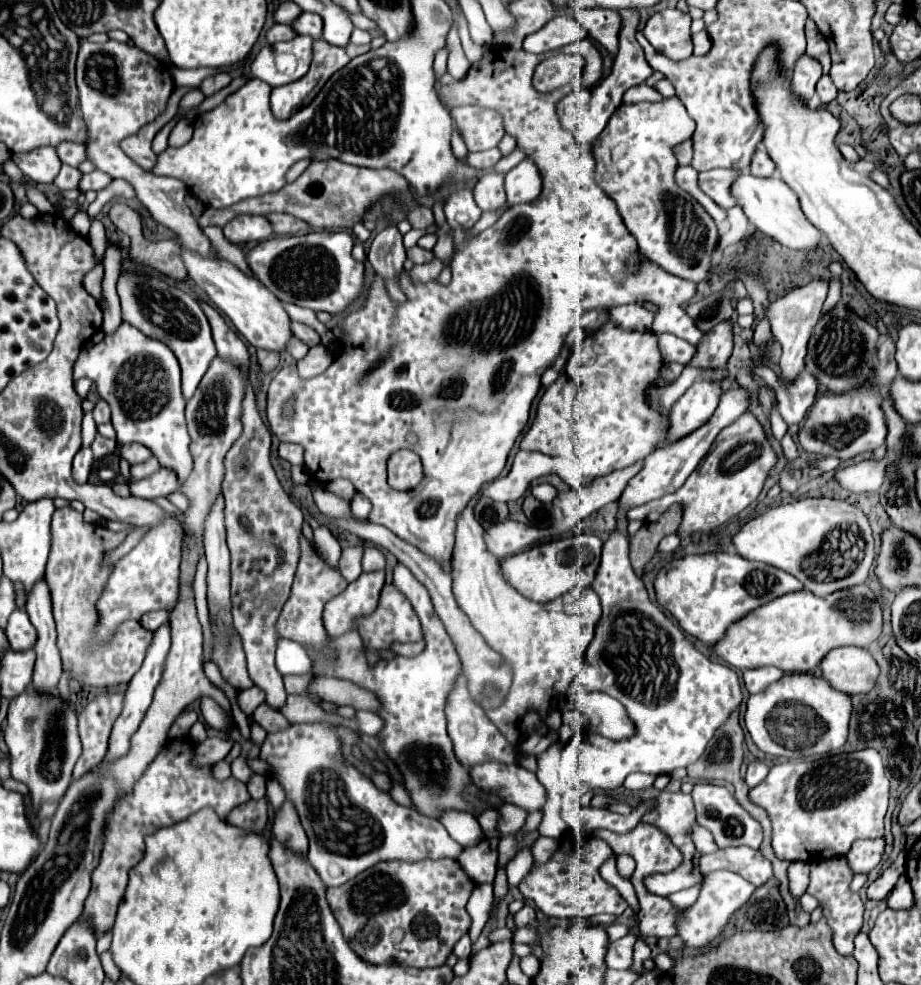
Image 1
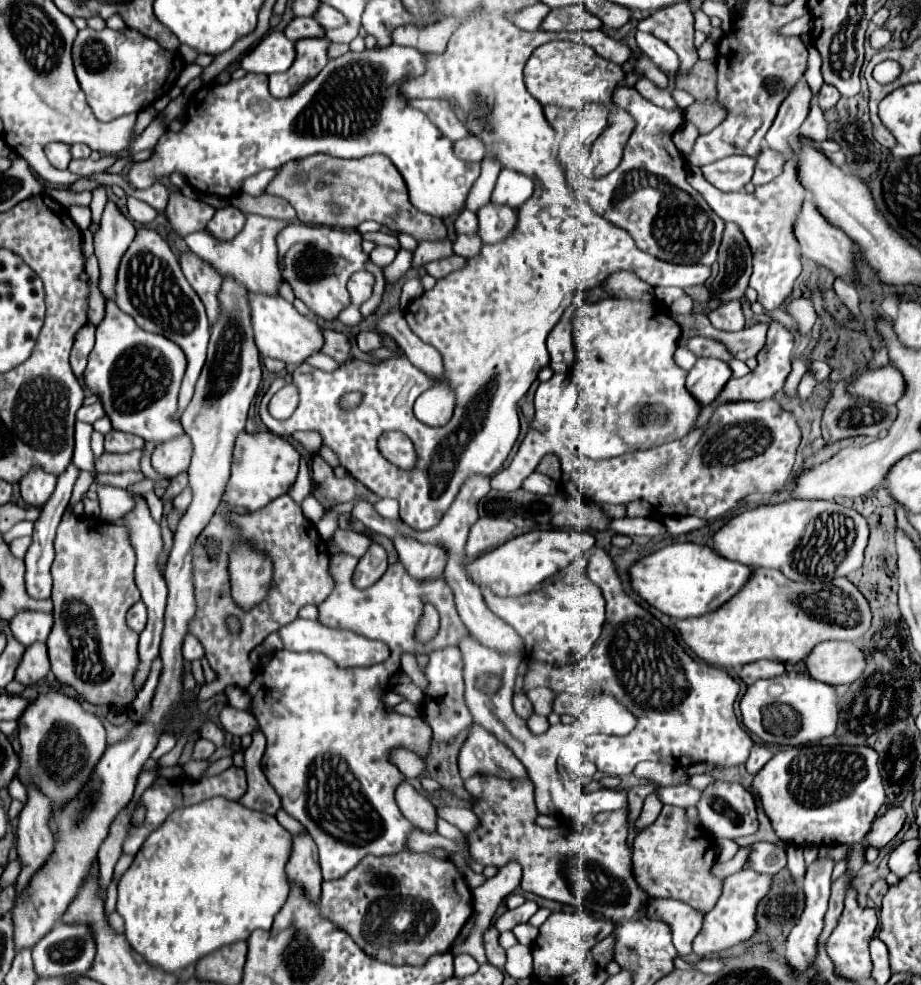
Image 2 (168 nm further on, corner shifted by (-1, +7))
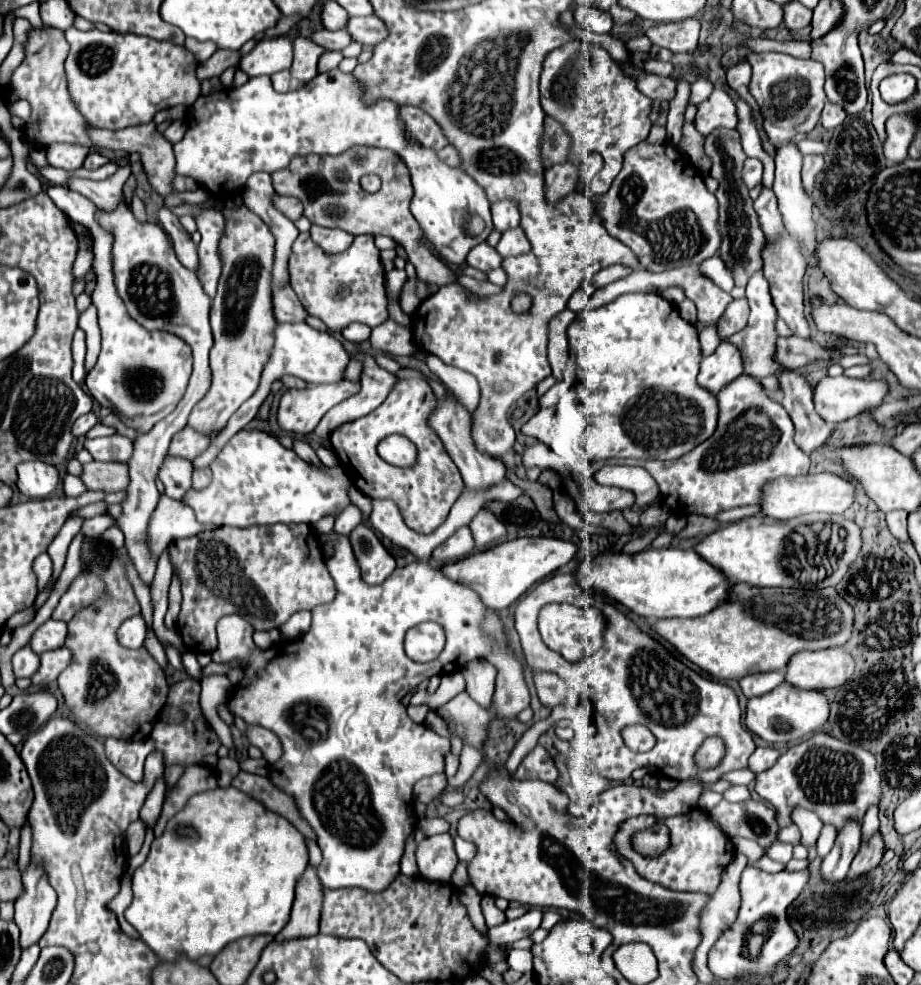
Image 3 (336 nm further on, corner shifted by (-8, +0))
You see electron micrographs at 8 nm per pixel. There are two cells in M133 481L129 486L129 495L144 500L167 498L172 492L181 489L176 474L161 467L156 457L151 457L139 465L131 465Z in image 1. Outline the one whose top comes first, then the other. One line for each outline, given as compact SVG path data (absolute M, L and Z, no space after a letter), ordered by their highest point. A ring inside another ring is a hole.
M151 457L151 459L147 460L147 462L139 465L131 465L130 469L130 474L132 474L133 480L142 480L158 473L158 470L161 470L162 467L159 465L156 457Z
M165 467L151 477L133 480L128 486L131 497L151 501L155 498L167 498L172 492L181 489L176 474Z

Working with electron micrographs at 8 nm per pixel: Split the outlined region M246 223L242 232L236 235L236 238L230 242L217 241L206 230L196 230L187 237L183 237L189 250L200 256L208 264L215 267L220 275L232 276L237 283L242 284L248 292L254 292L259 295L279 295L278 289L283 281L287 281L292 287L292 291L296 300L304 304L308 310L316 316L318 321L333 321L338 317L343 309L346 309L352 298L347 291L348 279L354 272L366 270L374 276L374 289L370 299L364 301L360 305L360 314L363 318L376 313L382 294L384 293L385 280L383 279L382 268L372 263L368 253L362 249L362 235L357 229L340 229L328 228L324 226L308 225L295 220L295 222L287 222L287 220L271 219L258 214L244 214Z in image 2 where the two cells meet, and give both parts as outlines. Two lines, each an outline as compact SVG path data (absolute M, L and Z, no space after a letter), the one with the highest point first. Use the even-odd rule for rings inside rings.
M244 214L246 223L242 232L230 242L217 241L206 230L196 230L187 237L183 237L189 250L200 256L208 264L215 267L220 275L232 276L237 283L242 284L248 292L259 295L279 295L282 278L279 267L279 249L277 249L276 237L278 232L287 227L287 220L271 219L258 214Z
M299 220L278 232L276 243L282 278L292 287L296 300L311 310L318 321L333 321L351 304L352 298L346 283L354 272L360 270L369 271L375 279L373 293L370 299L360 305L360 314L366 318L376 313L382 301L385 280L382 268L372 263L369 254L363 251L362 241L362 235L357 229L308 225Z

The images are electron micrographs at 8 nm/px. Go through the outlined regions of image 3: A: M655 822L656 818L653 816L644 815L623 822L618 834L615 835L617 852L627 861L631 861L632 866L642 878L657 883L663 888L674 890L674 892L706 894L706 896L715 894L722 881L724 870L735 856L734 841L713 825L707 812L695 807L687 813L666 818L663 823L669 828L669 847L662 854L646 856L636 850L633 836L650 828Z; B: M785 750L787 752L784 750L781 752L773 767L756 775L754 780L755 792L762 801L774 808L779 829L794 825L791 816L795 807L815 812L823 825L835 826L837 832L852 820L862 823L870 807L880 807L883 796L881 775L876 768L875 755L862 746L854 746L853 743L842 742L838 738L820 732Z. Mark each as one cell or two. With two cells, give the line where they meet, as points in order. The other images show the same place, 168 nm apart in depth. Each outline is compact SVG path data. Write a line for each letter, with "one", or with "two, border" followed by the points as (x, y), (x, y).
A: one
B: one

